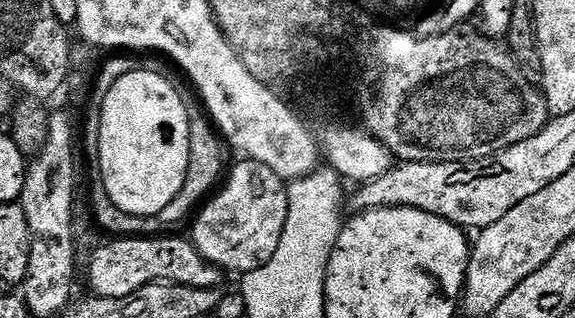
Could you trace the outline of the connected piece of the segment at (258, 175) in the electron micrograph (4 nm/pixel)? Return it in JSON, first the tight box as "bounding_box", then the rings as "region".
{"bounding_box":[190,161,288,276],"region":[[[247,161],[238,163],[233,170],[231,167],[226,181],[219,187],[220,195],[218,190],[215,197],[203,203],[190,233],[192,245],[206,261],[224,272],[237,270],[240,276],[262,268],[271,260],[278,240],[282,240],[282,228],[286,228],[288,215],[286,182],[275,174],[273,167]]]}

